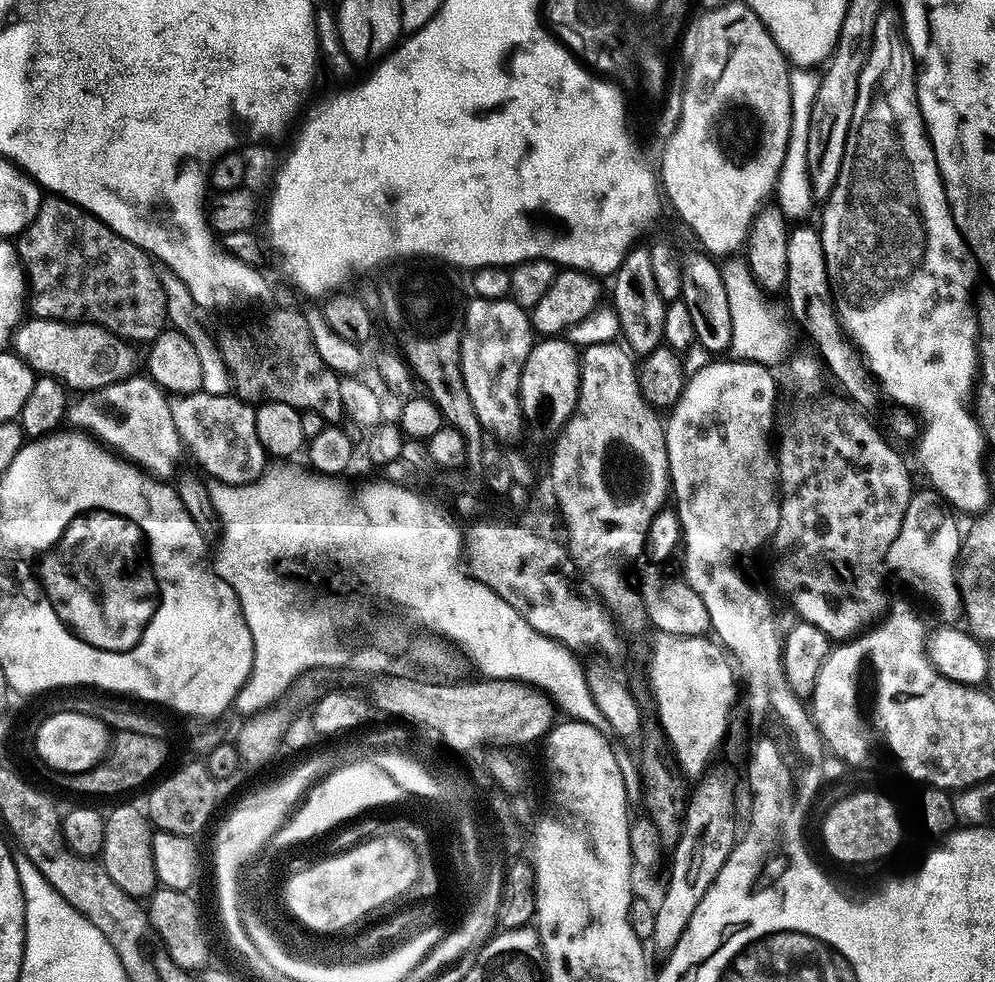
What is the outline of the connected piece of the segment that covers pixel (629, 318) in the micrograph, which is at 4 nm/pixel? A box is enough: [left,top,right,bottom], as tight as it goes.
[610,246,666,357]

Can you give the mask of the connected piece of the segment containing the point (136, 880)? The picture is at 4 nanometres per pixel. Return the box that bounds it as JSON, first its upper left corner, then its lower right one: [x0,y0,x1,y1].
[100,804,158,900]

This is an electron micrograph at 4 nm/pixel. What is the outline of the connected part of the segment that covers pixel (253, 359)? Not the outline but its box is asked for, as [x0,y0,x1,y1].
[216,308,345,423]

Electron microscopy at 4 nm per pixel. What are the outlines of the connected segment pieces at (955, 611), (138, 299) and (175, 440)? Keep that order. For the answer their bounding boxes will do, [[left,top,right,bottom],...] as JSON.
[[885,489,966,624],[15,195,169,342],[66,374,182,478]]

